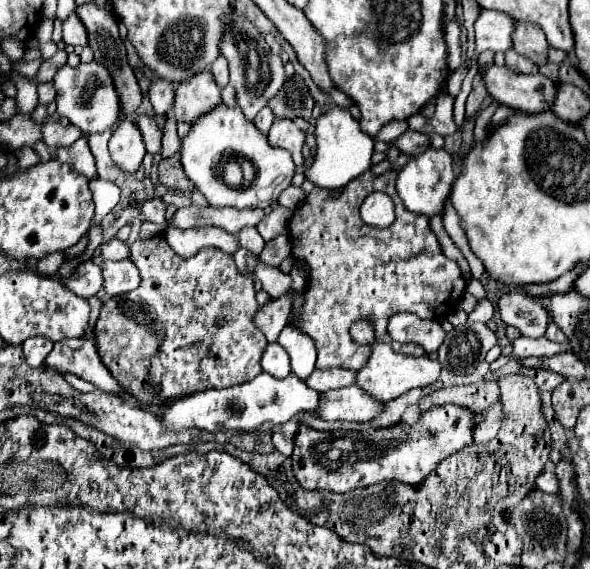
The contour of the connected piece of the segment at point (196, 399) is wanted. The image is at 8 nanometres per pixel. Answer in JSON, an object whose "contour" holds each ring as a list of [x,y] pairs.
{"contour":[[[264,370],[250,382],[242,382],[238,386],[222,388],[222,390],[204,390],[184,398],[178,398],[170,404],[168,410],[160,412],[164,416],[164,426],[172,430],[182,428],[202,428],[208,432],[232,430],[232,432],[252,432],[260,428],[264,422],[288,422],[300,410],[316,410],[320,402],[320,390],[306,386],[302,378],[290,372],[286,378],[272,378]]]}

